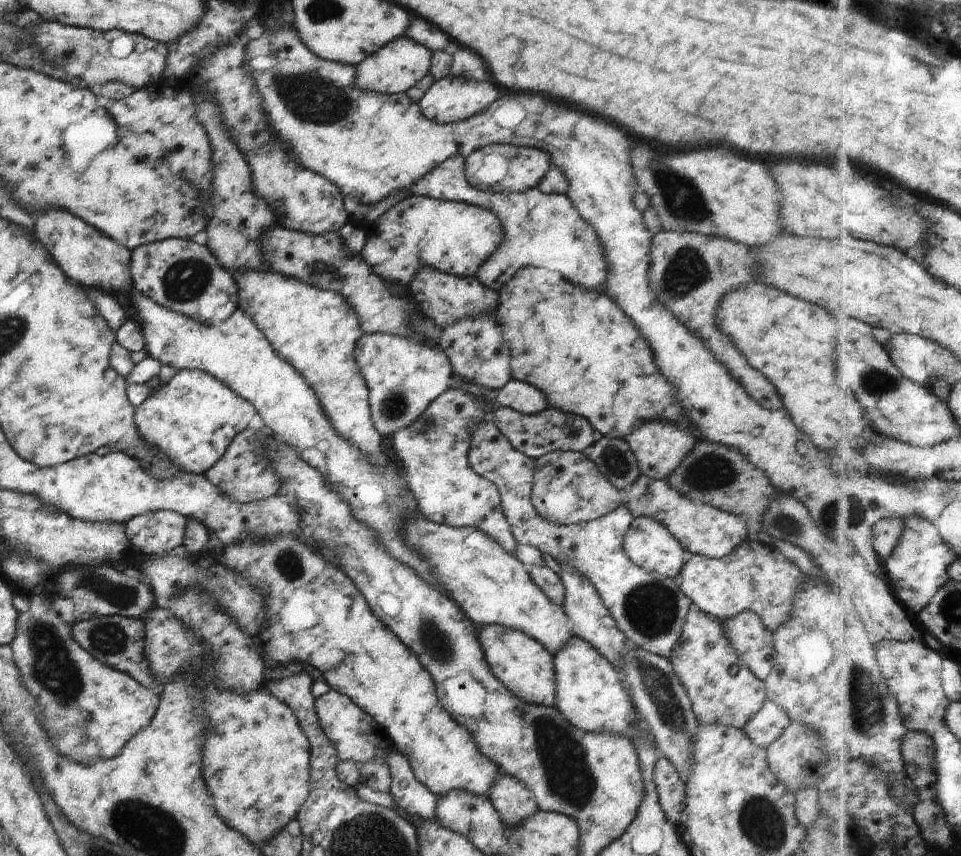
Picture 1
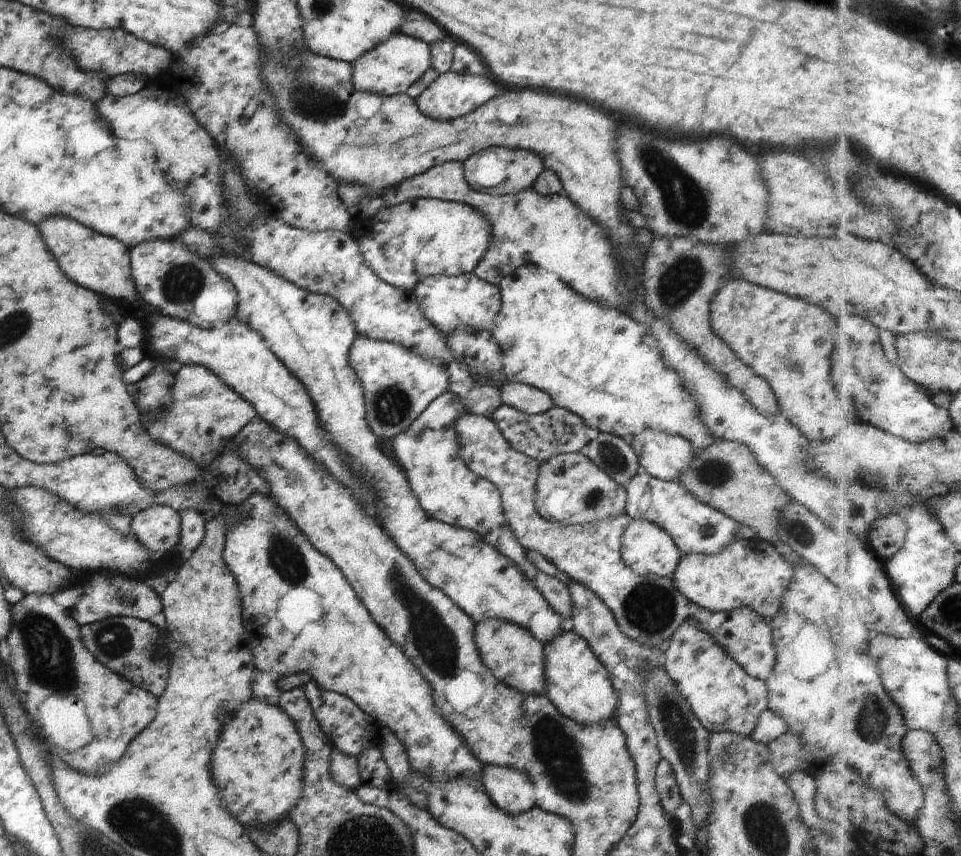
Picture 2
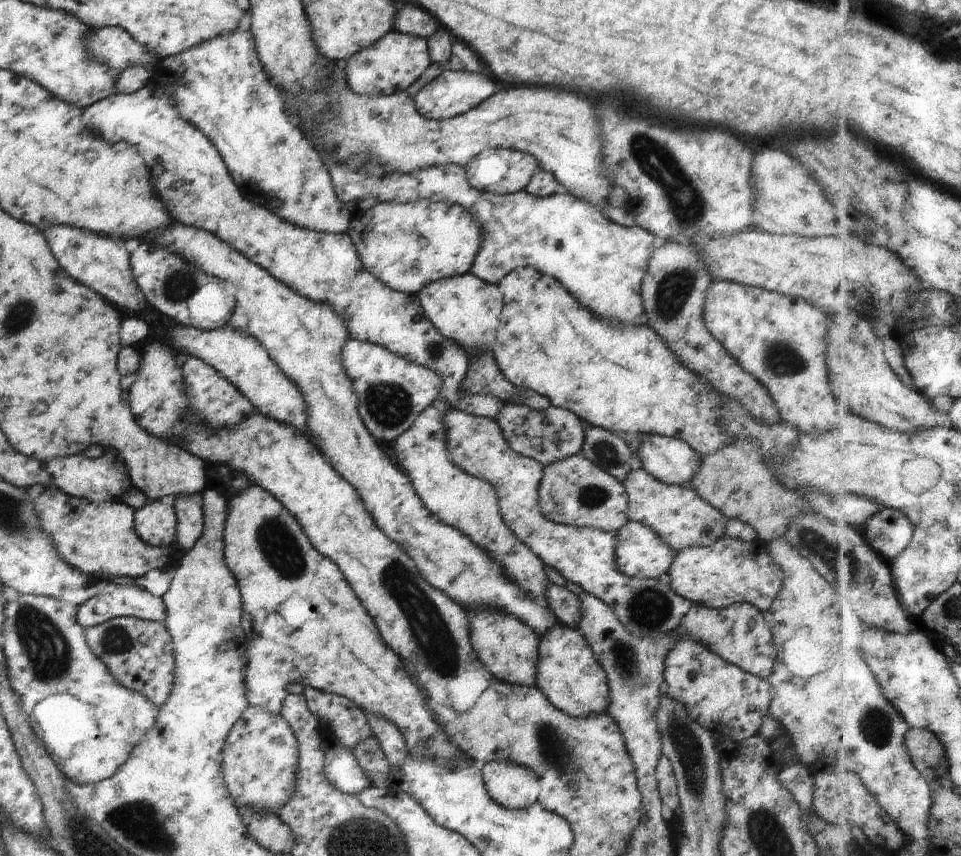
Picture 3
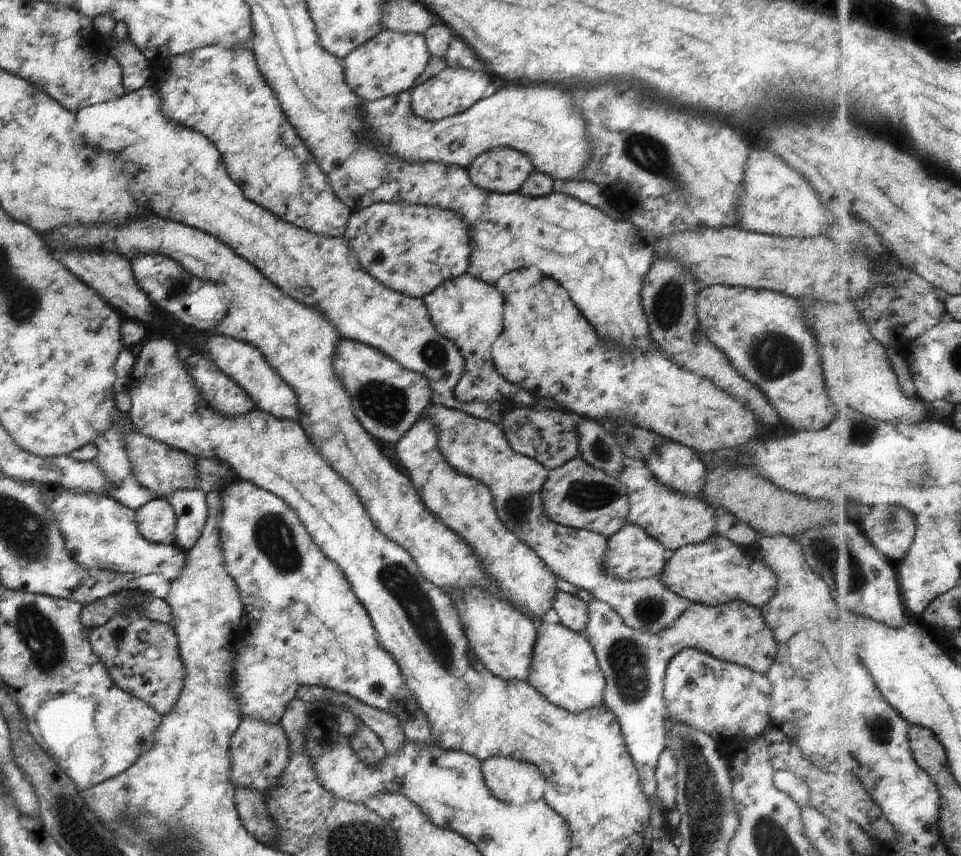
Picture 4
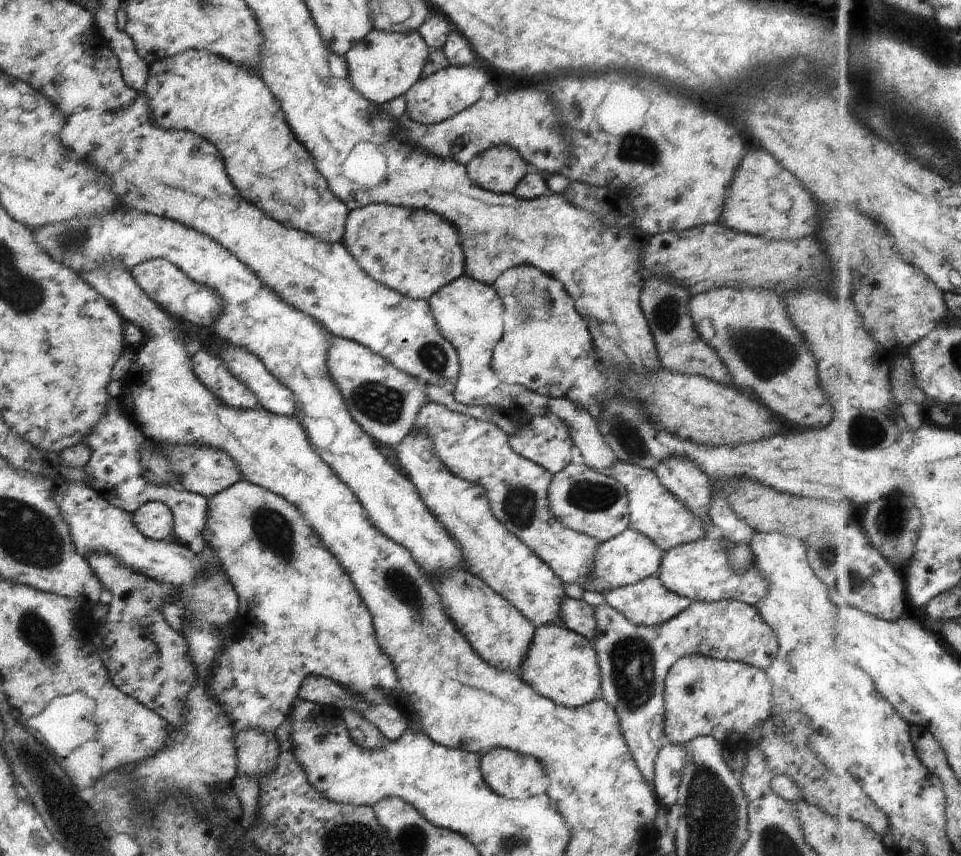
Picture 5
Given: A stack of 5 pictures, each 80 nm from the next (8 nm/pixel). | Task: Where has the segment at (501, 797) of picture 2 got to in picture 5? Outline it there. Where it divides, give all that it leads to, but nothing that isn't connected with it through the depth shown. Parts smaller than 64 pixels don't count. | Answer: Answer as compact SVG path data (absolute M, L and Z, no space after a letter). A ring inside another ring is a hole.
M497 747L489 749L478 757L481 778L485 784L499 796L508 799L519 799L539 796L546 792L549 786L547 775L536 758L528 757L515 751Z

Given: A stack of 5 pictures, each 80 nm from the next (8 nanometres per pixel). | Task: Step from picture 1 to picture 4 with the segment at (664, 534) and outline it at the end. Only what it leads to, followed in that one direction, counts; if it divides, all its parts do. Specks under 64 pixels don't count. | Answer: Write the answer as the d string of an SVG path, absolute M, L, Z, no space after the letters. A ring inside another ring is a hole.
M626 524L621 530L606 538L606 549L602 558L602 569L611 577L620 581L634 581L651 577L660 577L668 553L645 534L638 526Z

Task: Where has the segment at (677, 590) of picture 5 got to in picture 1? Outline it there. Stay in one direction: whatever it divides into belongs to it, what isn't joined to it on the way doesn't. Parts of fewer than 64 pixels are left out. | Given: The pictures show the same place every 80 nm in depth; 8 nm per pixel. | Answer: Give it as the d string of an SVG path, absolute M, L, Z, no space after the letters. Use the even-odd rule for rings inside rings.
M745 539L731 554L719 559L691 555L679 570L679 590L709 617L727 620L739 612L753 612L763 626L774 630L791 618L791 598L805 576L772 546Z

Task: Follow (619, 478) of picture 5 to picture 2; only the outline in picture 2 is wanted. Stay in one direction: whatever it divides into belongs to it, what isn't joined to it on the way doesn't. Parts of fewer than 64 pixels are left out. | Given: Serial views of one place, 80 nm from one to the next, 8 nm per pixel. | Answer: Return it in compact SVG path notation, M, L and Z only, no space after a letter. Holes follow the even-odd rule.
M638 471L627 482L624 492L626 494L624 514L630 520L647 520L647 522L661 528L671 538L671 542L685 555L703 554L711 556L711 554L721 552L733 540L743 539L743 536L737 534L739 523L728 518L719 510L714 510L698 502L675 481L663 481Z

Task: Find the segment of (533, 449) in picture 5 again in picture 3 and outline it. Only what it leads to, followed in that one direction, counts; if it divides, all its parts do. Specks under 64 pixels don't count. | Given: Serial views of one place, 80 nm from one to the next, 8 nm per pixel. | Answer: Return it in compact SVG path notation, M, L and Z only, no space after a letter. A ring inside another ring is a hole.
M505 403L492 419L498 426L505 443L515 453L531 458L542 466L578 454L583 446L584 425L574 413L550 405L543 411L529 410L527 406Z

